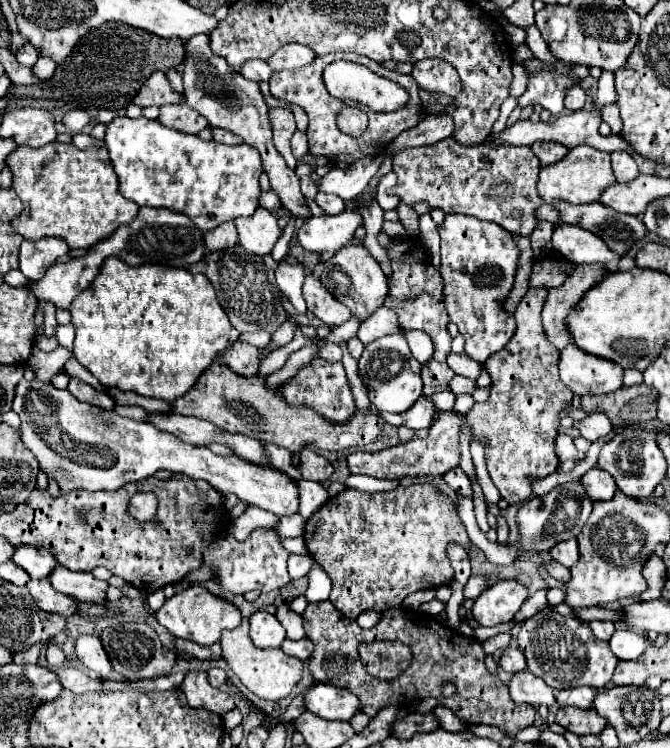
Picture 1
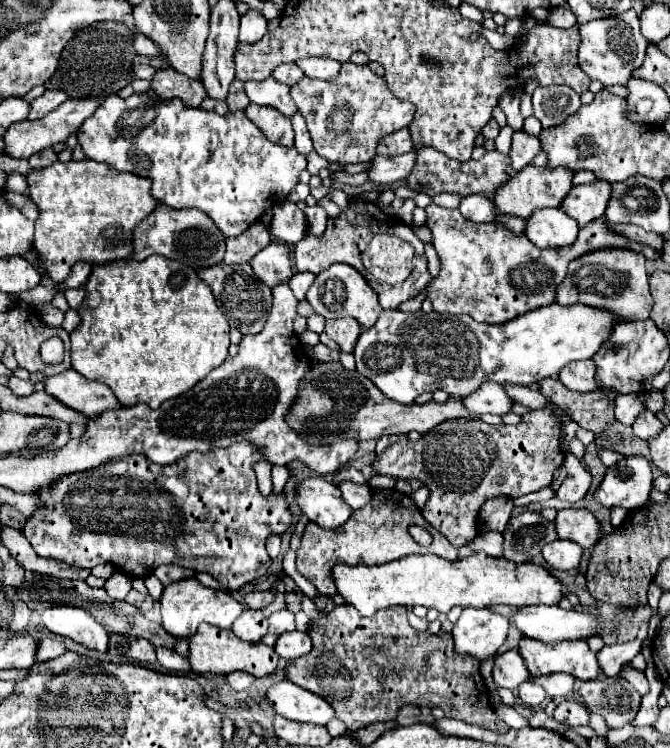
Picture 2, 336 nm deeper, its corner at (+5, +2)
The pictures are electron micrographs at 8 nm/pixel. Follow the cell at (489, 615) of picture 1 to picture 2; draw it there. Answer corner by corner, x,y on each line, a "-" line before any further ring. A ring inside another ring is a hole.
463,609
453,627
455,653
471,655
481,663
491,659
503,645
509,629
509,619
489,609

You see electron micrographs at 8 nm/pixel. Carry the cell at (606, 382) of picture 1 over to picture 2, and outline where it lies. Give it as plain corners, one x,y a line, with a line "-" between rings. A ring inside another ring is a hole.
583,361
583,363
569,363
567,367
563,367
563,371
559,373
559,381
571,389
571,391
595,391
597,383
595,383
595,363
593,361

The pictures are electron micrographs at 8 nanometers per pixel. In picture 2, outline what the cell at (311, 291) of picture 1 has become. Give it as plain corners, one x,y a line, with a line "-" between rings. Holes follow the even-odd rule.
343,317
343,319
335,319
335,321
327,321
325,333
339,345
339,351
353,353
355,343
361,335
361,327
355,319

